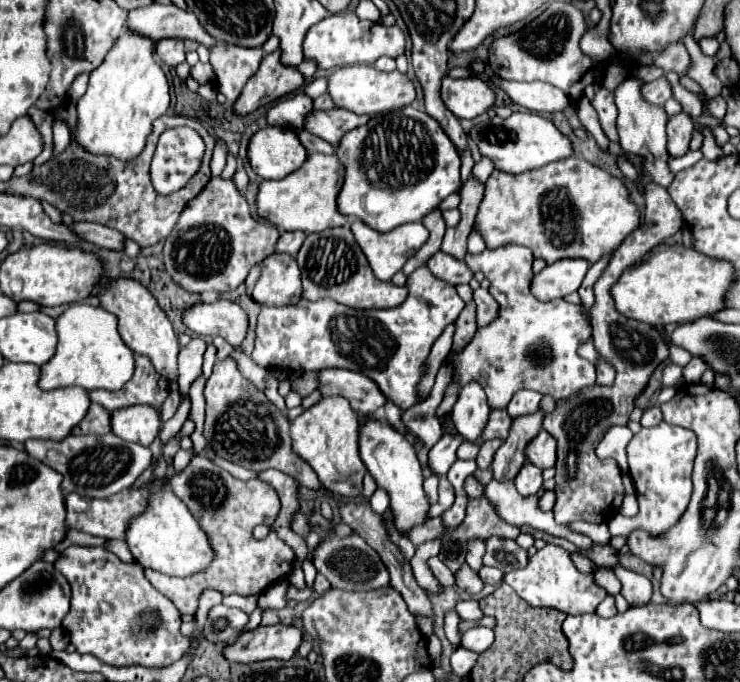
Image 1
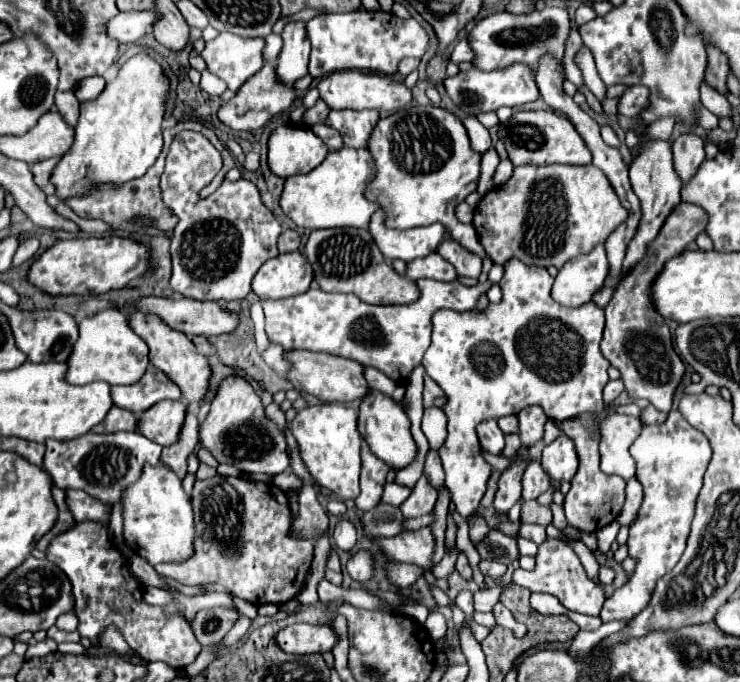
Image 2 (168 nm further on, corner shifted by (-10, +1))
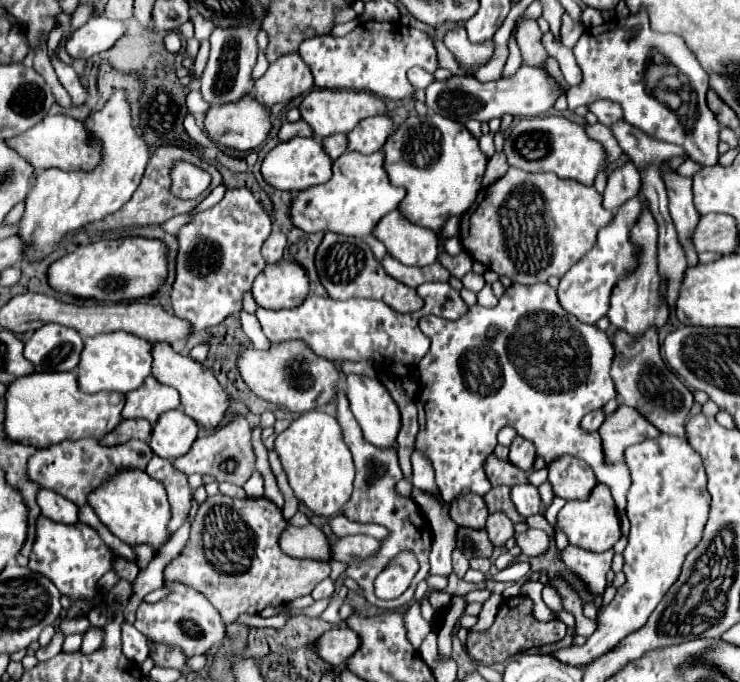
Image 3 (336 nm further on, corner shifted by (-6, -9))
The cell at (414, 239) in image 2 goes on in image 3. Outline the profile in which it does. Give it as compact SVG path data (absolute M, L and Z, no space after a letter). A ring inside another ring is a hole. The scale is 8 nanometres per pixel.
M392 210L388 212L374 228L372 232L376 236L376 240L380 240L388 254L392 258L396 258L398 262L406 264L406 266L428 266L428 264L434 264L436 262L436 256L438 256L438 242L436 242L436 236L434 232L430 232L428 228L422 228L422 226L416 226L416 224L410 224L408 220L402 218L400 212Z

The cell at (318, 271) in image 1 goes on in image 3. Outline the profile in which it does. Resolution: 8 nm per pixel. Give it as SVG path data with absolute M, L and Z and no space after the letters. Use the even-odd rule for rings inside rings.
M326 232L324 240L320 242L316 256L316 270L322 286L326 288L328 296L334 300L348 300L348 298L372 298L388 304L392 310L400 314L416 312L424 306L422 298L416 294L416 290L404 286L402 282L394 280L388 276L382 268L382 264L374 258L372 250L362 238L352 238L352 236L342 236L334 232Z

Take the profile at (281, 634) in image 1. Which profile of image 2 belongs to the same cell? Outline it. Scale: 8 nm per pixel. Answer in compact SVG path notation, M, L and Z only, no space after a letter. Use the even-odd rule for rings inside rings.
M292 624L278 632L276 642L288 654L324 654L340 642L340 636L330 626Z

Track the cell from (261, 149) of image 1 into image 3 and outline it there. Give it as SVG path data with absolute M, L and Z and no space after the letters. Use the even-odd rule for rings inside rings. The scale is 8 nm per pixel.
M292 138L292 140L280 142L276 148L272 148L266 154L266 158L262 162L262 176L270 186L274 186L278 190L300 192L304 188L324 184L332 176L332 160L328 158L328 154L324 152L324 148L320 146L318 140Z

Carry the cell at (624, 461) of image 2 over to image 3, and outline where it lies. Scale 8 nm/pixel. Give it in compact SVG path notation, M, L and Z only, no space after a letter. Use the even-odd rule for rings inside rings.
M512 284L494 308L474 304L460 320L424 316L420 318L420 330L432 340L432 346L418 364L420 390L416 406L420 414L420 432L416 436L416 448L424 450L432 460L436 486L446 504L452 504L452 500L462 494L484 496L492 488L484 474L484 460L496 446L498 430L502 426L512 426L520 436L536 444L536 454L542 456L546 464L564 454L588 462L594 468L598 482L612 490L618 512L624 512L626 492L632 484L626 460L608 462L600 434L586 432L580 426L588 412L598 410L604 402L616 398L614 382L610 378L614 348L606 332L564 312L558 304L556 290L548 284Z

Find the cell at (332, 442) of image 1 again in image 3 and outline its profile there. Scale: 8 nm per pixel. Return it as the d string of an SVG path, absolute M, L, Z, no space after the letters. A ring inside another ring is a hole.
M312 410L296 418L274 442L294 494L318 516L334 516L352 496L355 466L344 444L338 420L326 412Z

